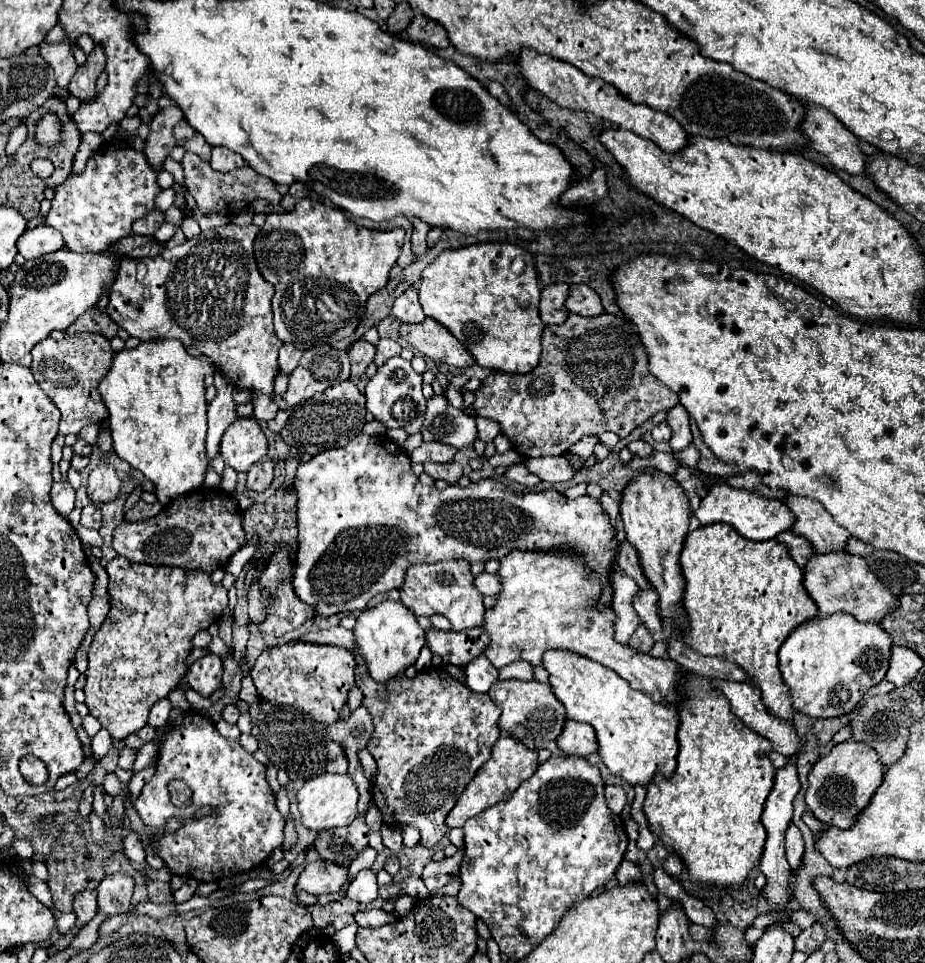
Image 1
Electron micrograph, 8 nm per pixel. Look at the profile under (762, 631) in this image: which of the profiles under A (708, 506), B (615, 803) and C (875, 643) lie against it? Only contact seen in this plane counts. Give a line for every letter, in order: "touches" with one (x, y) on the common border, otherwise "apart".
A: touches (737, 531)
B: apart
C: touches (778, 662)

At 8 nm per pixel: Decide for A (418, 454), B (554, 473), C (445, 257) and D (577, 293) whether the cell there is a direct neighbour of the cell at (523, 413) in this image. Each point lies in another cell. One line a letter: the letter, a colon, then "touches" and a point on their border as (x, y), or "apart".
A: apart
B: touches (544, 456)
C: touches (537, 361)
D: touches (586, 316)

